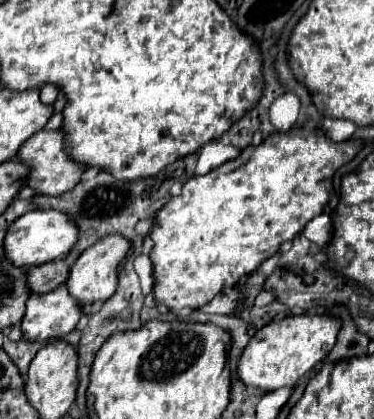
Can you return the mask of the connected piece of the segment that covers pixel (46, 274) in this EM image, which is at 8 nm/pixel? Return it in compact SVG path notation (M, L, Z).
M58 259L58 261L44 263L40 267L30 267L28 283L32 293L48 293L48 291L54 291L58 285L66 283L68 273L70 273L70 267L62 259Z

